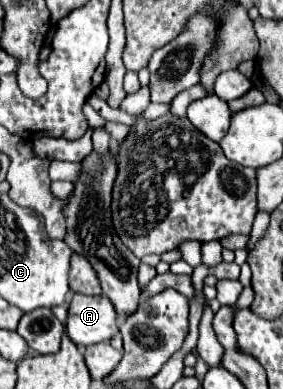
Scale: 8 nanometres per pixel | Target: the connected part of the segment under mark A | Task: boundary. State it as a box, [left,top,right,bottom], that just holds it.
[67,294,119,346]

